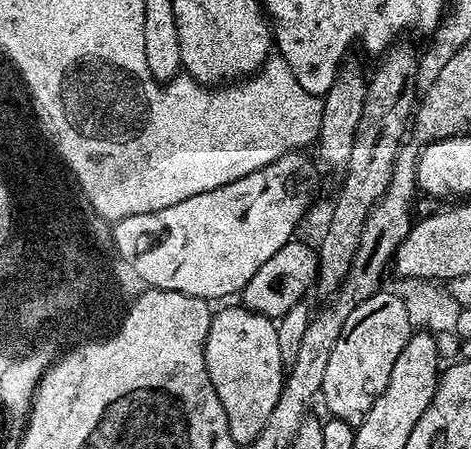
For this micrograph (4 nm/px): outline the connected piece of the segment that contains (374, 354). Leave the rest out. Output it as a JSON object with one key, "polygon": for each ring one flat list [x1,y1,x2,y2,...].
{"polygon":[[381,292,360,302,346,316,338,344,326,360,326,376,322,376,320,394,324,406,331,417,342,420,354,428,374,408,374,400,382,396,386,384,390,381,390,368,398,360,398,352,406,348,406,340,413,334,414,327,407,315,406,304,391,292]]}

